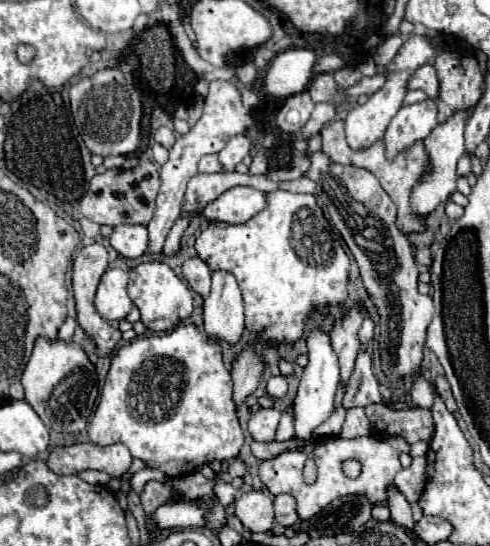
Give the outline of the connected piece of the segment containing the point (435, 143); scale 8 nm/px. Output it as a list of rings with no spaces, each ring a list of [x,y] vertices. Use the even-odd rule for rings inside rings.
[[[462,109],[452,113],[444,123],[438,123],[424,139],[426,151],[430,155],[430,173],[424,175],[424,179],[420,179],[420,183],[412,191],[412,207],[418,215],[432,213],[440,203],[444,203],[450,197],[450,193],[456,191],[456,179],[458,179],[456,165],[464,153],[464,127],[470,115],[472,115],[472,109]]]

